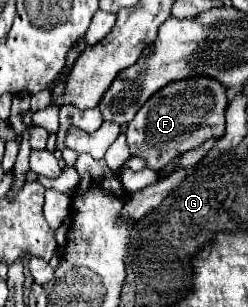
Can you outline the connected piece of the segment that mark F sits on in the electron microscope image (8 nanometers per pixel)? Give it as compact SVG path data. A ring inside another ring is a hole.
M197 76L181 82L171 82L169 86L161 88L155 96L151 96L151 100L145 102L135 114L135 118L129 122L127 144L131 156L143 158L151 170L161 172L163 166L173 162L177 156L197 148L213 136L223 136L225 108L225 88L213 78Z

